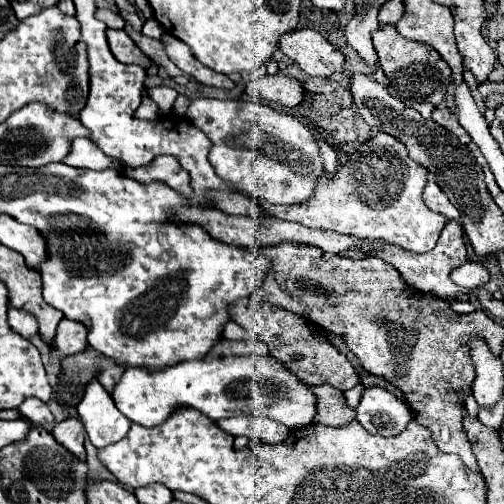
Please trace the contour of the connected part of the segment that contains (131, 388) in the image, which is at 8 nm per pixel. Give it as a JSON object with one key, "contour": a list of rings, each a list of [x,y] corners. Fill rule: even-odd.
{"contour":[[[206,357],[200,361],[184,361],[164,371],[142,371],[142,369],[126,369],[118,385],[112,389],[112,399],[116,407],[134,423],[144,427],[160,425],[174,409],[178,407],[194,407],[208,415],[212,421],[234,417],[234,415],[260,415],[272,421],[278,421],[290,429],[308,427],[316,417],[316,395],[312,393],[312,385],[304,383],[298,375],[288,371],[282,363],[268,357]]]}

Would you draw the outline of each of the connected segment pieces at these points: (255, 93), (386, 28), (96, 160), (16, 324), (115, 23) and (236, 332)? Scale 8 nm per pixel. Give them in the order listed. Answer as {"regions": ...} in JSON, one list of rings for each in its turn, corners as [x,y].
{"regions":[[[[280,73],[264,75],[256,81],[250,81],[246,91],[252,99],[266,99],[286,107],[296,107],[304,99],[304,85],[298,79]]],[[[382,25],[380,29],[376,29],[372,33],[372,41],[378,53],[378,65],[384,69],[386,77],[390,79],[390,87],[402,101],[430,101],[432,105],[444,101],[448,85],[452,83],[450,67],[434,47],[420,41],[404,39],[394,25]]],[[[78,137],[72,141],[72,149],[70,153],[64,157],[64,163],[68,163],[70,167],[82,167],[82,169],[108,169],[108,167],[116,167],[114,159],[108,159],[90,139],[86,137]]],[[[10,307],[8,309],[8,323],[10,323],[10,327],[16,333],[24,335],[26,339],[30,339],[32,335],[36,335],[36,317],[30,315],[30,313],[26,313],[26,311]]],[[[98,9],[96,11],[96,17],[100,19],[100,21],[104,21],[108,27],[112,27],[112,29],[124,29],[125,21],[118,15],[118,13],[114,13],[114,11],[110,11],[110,9]]],[[[228,321],[228,323],[226,323],[226,327],[224,327],[224,337],[226,337],[226,339],[250,339],[248,331],[246,331],[244,327],[236,325],[234,321]]]]}

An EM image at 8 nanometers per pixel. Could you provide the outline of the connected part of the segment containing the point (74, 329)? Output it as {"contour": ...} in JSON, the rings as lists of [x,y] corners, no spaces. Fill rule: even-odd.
{"contour":[[[62,319],[56,329],[56,339],[52,345],[52,353],[62,359],[66,355],[76,355],[86,349],[86,327],[72,319]]]}

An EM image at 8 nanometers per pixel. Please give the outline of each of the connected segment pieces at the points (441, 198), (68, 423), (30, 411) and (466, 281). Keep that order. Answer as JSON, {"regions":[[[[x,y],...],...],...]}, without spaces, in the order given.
{"regions":[[[[432,181],[426,183],[424,193],[422,193],[422,199],[424,199],[424,203],[426,203],[426,207],[428,207],[430,211],[440,213],[440,215],[444,215],[446,219],[460,221],[460,213],[458,213],[458,209],[448,201],[448,197],[440,191],[440,187],[438,187],[436,183],[432,183]]],[[[70,417],[62,423],[58,423],[52,431],[54,439],[68,449],[72,455],[76,455],[76,459],[86,461],[86,451],[84,451],[84,427],[80,427],[80,419]]],[[[28,397],[20,407],[18,407],[18,411],[30,421],[30,423],[34,423],[34,425],[48,425],[48,423],[52,423],[52,413],[50,413],[50,409],[48,409],[48,405],[44,403],[44,401],[40,401],[40,399],[36,399],[36,397]]],[[[464,263],[462,267],[456,267],[450,273],[450,279],[464,289],[472,289],[472,287],[482,287],[488,283],[490,273],[486,271],[486,267],[482,263]]]]}

